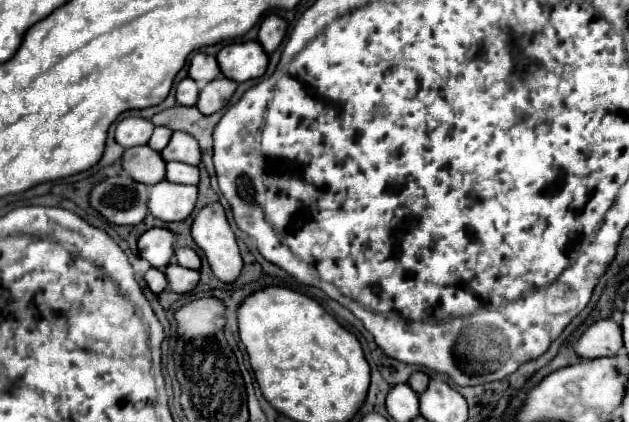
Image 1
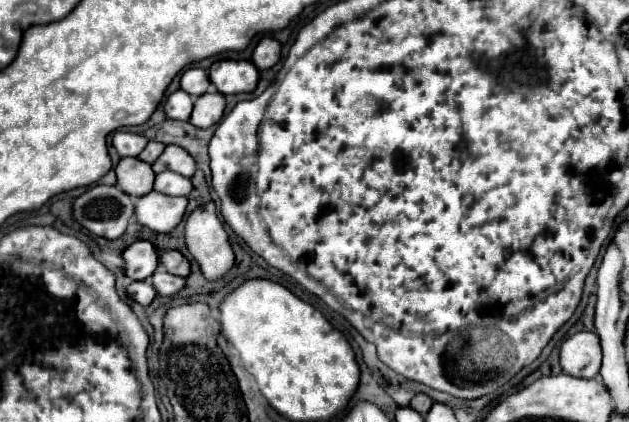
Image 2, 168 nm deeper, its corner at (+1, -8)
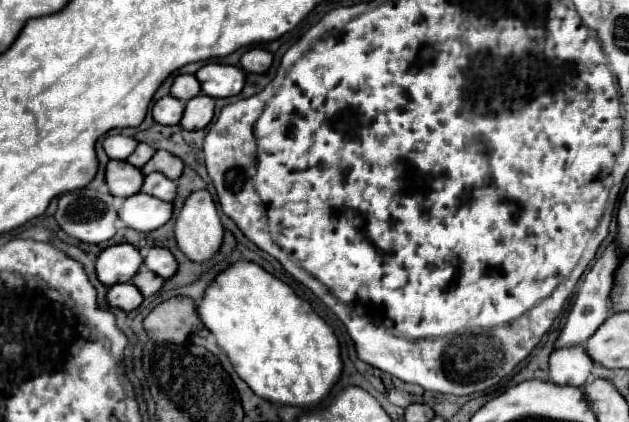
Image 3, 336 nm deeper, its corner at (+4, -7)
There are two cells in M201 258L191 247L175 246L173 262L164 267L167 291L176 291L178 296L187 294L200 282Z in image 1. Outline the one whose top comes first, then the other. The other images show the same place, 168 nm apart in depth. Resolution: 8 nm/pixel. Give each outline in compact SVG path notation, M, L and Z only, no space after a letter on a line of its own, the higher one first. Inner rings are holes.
M175 246L173 262L185 269L200 270L201 258L191 247Z
M174 262L166 265L163 272L167 279L168 293L176 291L178 296L194 290L201 279L199 270L185 269Z

